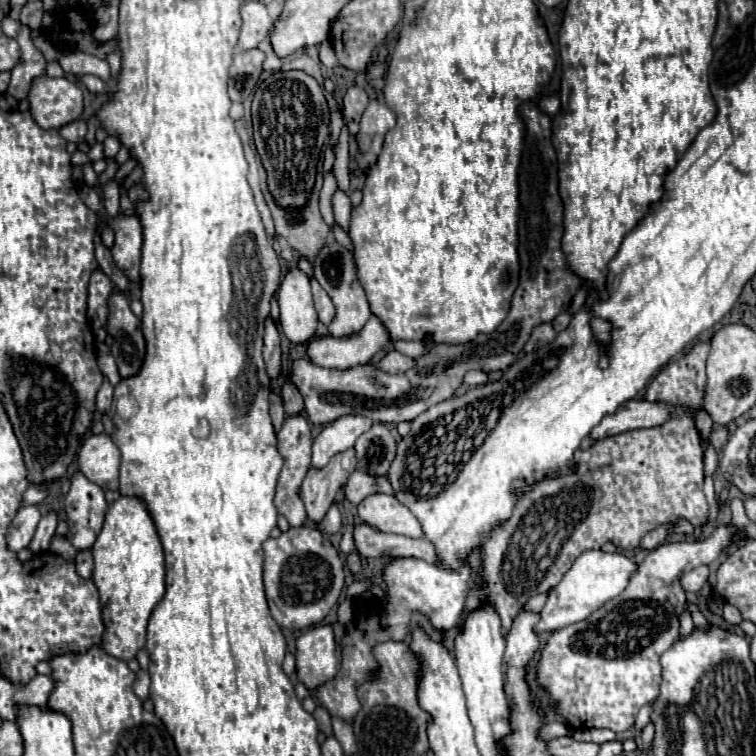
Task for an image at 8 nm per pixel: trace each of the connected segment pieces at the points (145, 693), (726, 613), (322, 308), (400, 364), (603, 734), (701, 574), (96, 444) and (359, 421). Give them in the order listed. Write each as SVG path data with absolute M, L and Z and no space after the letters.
M139 671L137 673L137 679L135 679L135 685L133 685L133 691L139 699L147 699L149 697L149 687L151 687L151 677L149 677L149 671Z
M725 603L725 607L723 607L723 619L725 619L729 625L739 625L739 623L741 623L739 609L733 607L733 605L729 605L729 603Z
M313 277L311 279L311 289L313 289L313 299L315 299L315 309L317 309L317 315L319 315L319 321L329 325L335 317L335 307L333 307L333 301L329 299L329 295L325 293L325 289L317 283L317 279Z
M389 351L379 363L377 369L383 369L387 373L405 373L415 367L415 359L399 353L399 351Z
M583 729L583 731L575 731L573 737L581 739L581 741L593 741L593 743L601 745L601 743L613 741L617 735L611 729Z
M701 565L701 567L695 567L693 571L685 573L681 577L681 585L685 587L685 591L699 591L709 579L709 569L707 565Z
M107 433L89 435L79 451L79 471L103 489L119 487L121 453Z
M343 415L339 419L335 419L333 423L329 423L313 441L313 467L325 467L329 463L329 459L341 451L347 451L349 447L355 445L357 437L361 433L365 433L369 427L373 425L373 421L369 417L363 417L363 415Z

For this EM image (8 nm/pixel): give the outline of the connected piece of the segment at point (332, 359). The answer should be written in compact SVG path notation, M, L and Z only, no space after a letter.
M371 317L367 325L349 337L315 337L307 343L309 361L319 367L347 369L353 365L365 365L371 357L389 343L389 335L377 317Z

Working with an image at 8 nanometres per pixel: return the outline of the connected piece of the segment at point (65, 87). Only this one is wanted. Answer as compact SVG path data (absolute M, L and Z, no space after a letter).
M41 75L35 79L29 91L29 103L33 119L43 129L61 129L83 115L83 93L77 83L65 77L53 79Z

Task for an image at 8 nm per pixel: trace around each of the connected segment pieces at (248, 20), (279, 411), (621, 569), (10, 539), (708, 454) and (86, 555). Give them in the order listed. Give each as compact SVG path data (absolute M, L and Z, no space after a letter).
M247 1L241 7L241 17L243 17L243 27L239 35L237 47L241 51L257 47L273 29L273 19L267 13L267 7L263 1Z
M271 393L269 397L269 403L271 403L271 419L273 419L273 427L279 431L283 421L285 421L285 413L283 413L283 403L281 403L281 395L277 393Z
M585 551L573 563L573 567L565 573L561 583L549 591L547 603L541 609L541 623L537 625L537 631L541 631L541 633L543 631L557 631L557 629L563 629L571 623L587 619L593 611L603 607L609 599L623 593L623 589L627 587L631 575L635 571L637 571L637 563L619 551L615 551L615 553Z
M25 505L17 511L17 517L13 519L7 531L7 543L11 551L21 551L31 543L39 519L41 519L41 511L37 505Z
M707 445L705 449L705 475L713 475L717 469L717 451L713 445Z
M79 551L77 557L75 557L75 567L77 567L77 573L85 579L91 577L93 573L93 557L91 557L91 551Z

